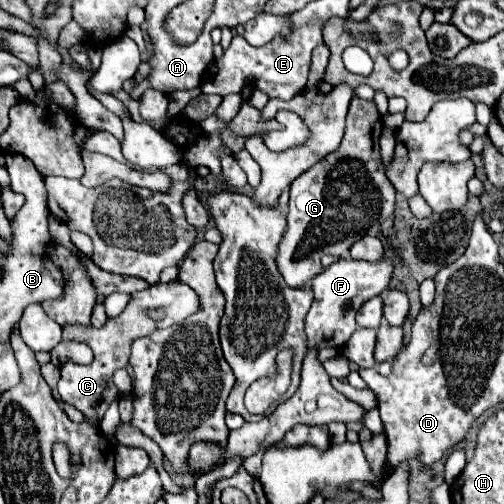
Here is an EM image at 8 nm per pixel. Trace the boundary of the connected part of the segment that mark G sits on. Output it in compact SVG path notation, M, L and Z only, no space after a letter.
M354 96L342 144L292 182L288 230L276 258L278 270L292 288L308 284L322 270L320 258L324 254L342 256L356 240L368 234L370 226L382 224L392 216L396 190L384 174L378 146L380 132L382 116L376 102Z

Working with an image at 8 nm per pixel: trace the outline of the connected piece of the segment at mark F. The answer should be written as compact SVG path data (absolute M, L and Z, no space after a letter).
M340 258L332 266L328 266L320 276L312 280L314 302L306 316L306 334L308 334L308 348L324 348L336 334L336 342L348 342L348 338L356 330L356 310L364 304L370 296L382 294L392 278L394 260L382 258L376 262L366 260L344 260Z

